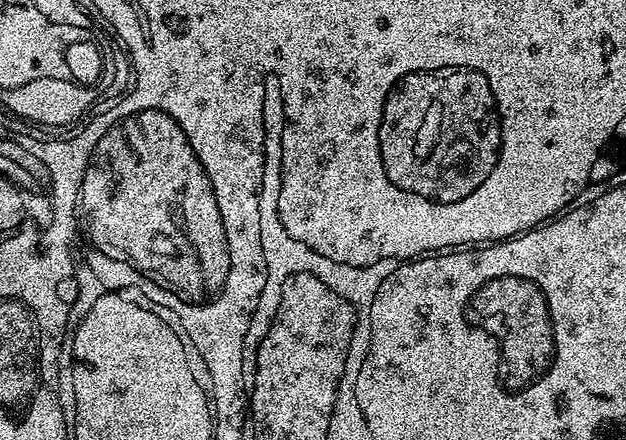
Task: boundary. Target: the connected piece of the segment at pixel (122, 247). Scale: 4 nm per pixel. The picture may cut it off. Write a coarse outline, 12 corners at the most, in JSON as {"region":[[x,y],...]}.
{"region":[[138,107],[94,139],[74,247],[218,307],[234,247],[194,135]]}

